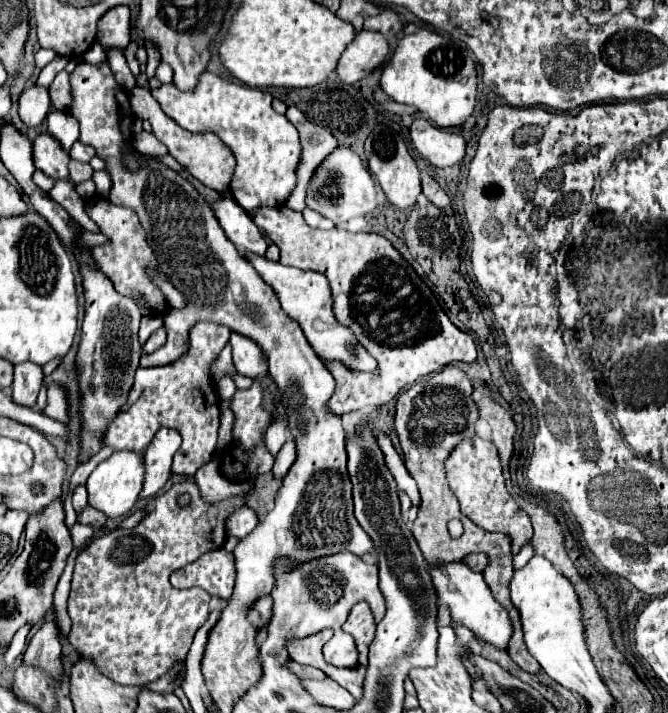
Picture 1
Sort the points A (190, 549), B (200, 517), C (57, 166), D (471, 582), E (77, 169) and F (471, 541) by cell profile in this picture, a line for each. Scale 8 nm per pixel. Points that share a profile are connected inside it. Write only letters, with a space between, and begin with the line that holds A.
A B
C
D
E
F

